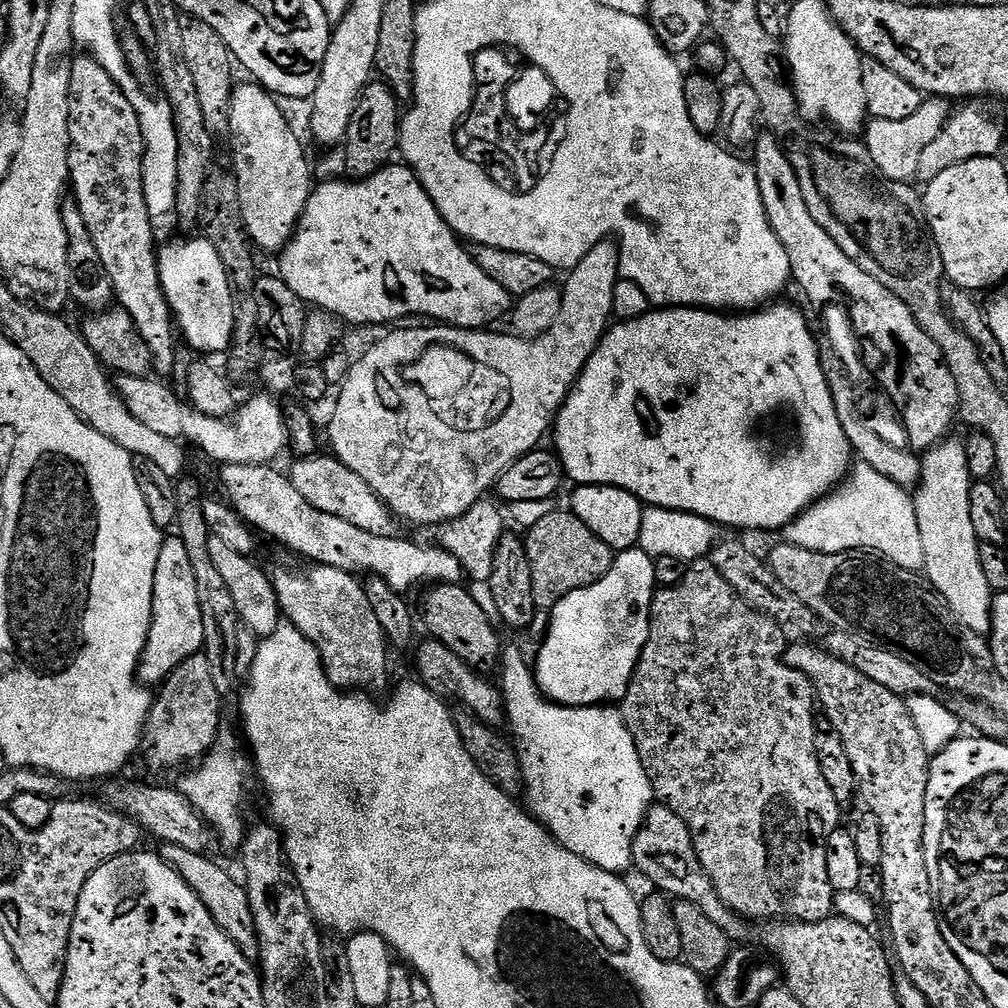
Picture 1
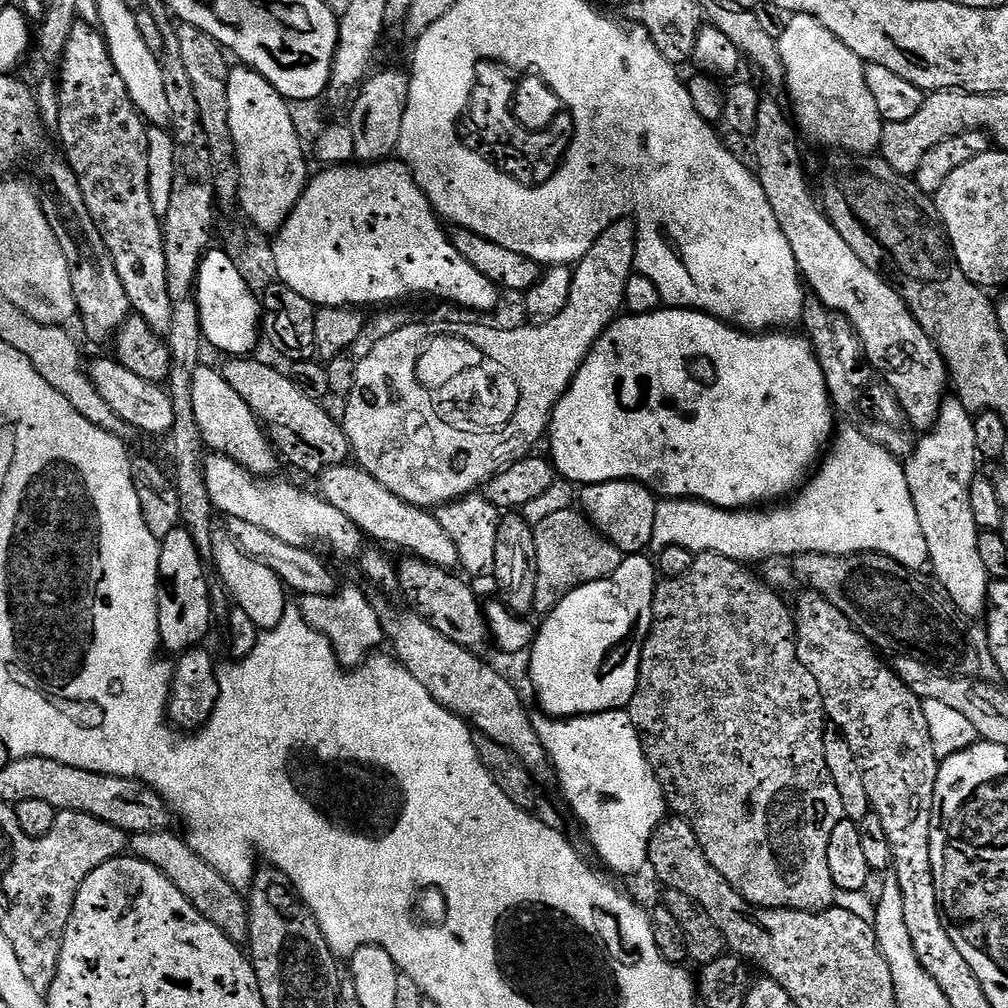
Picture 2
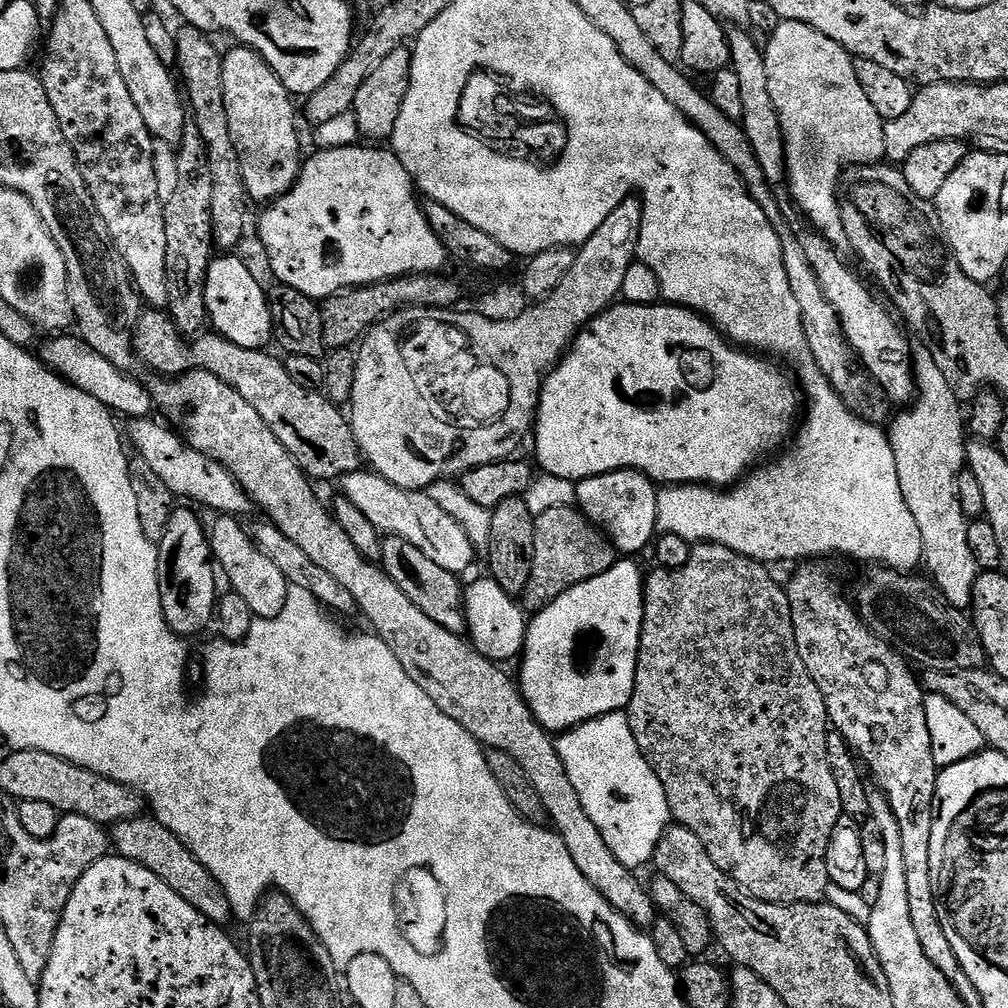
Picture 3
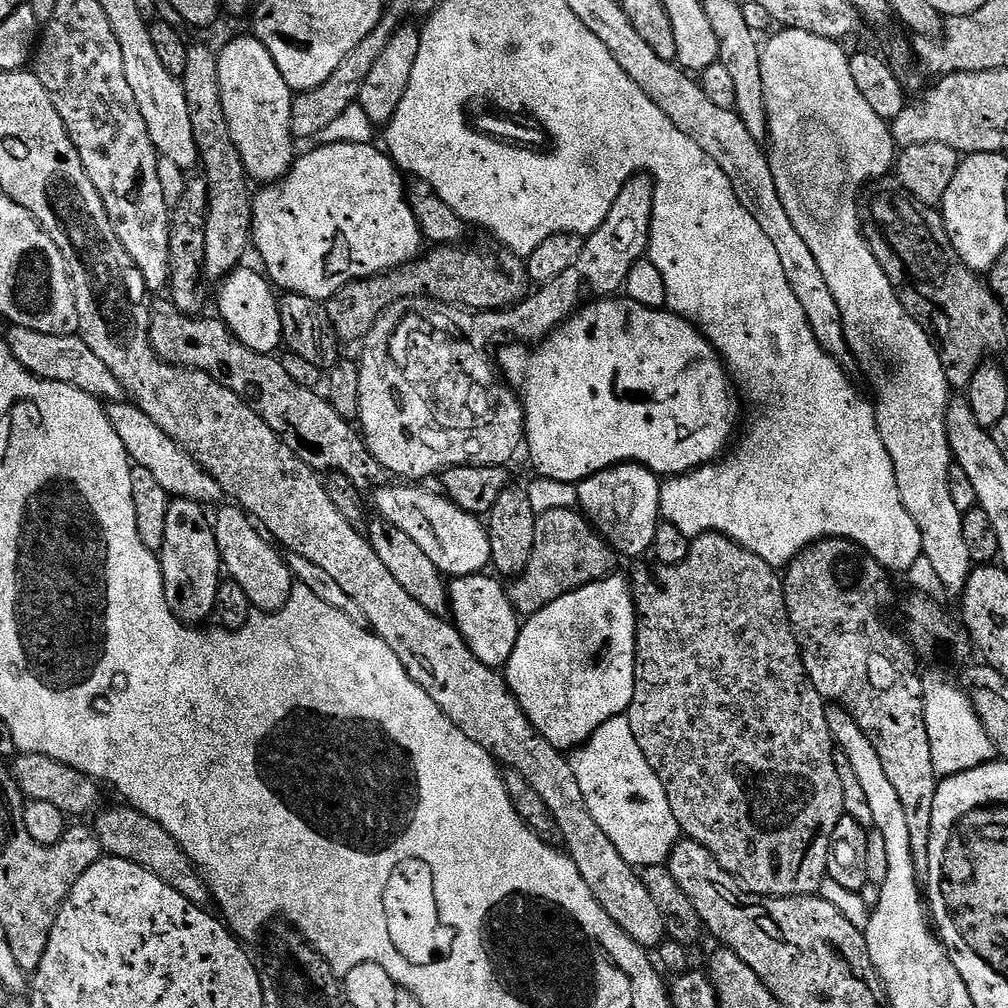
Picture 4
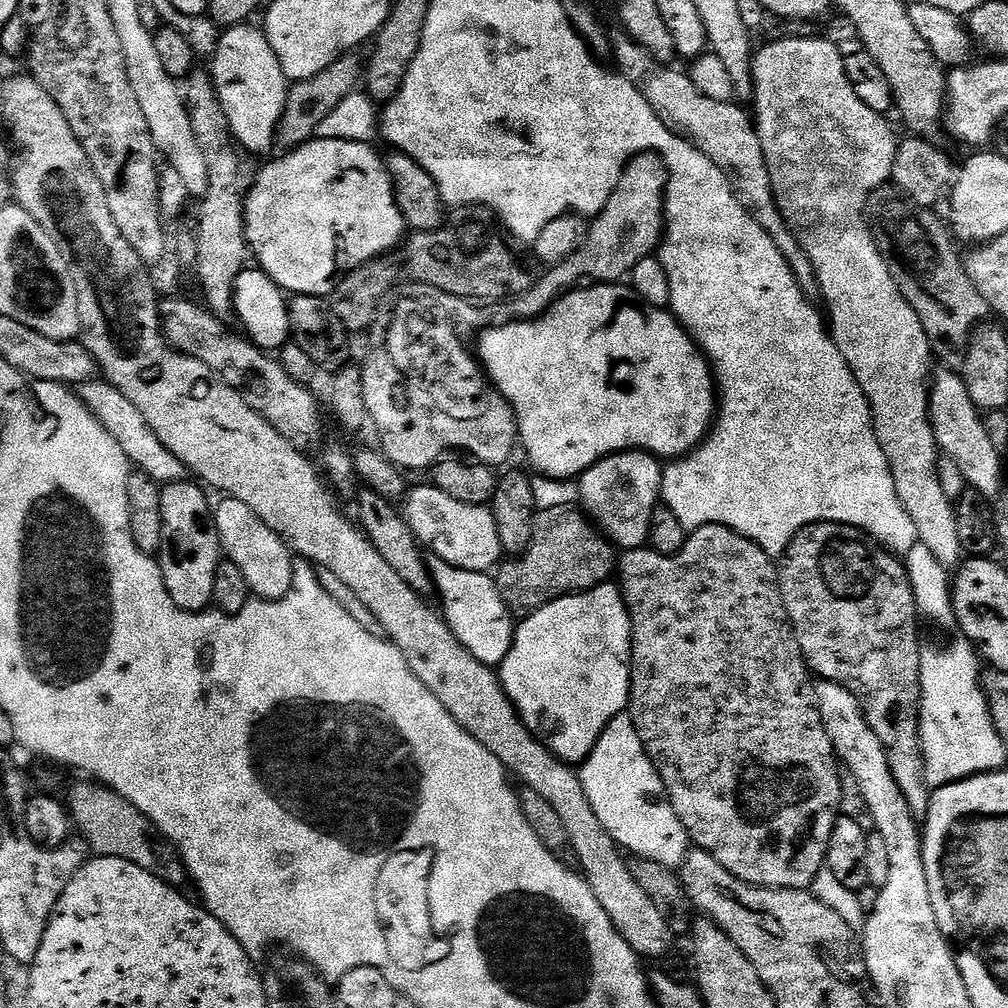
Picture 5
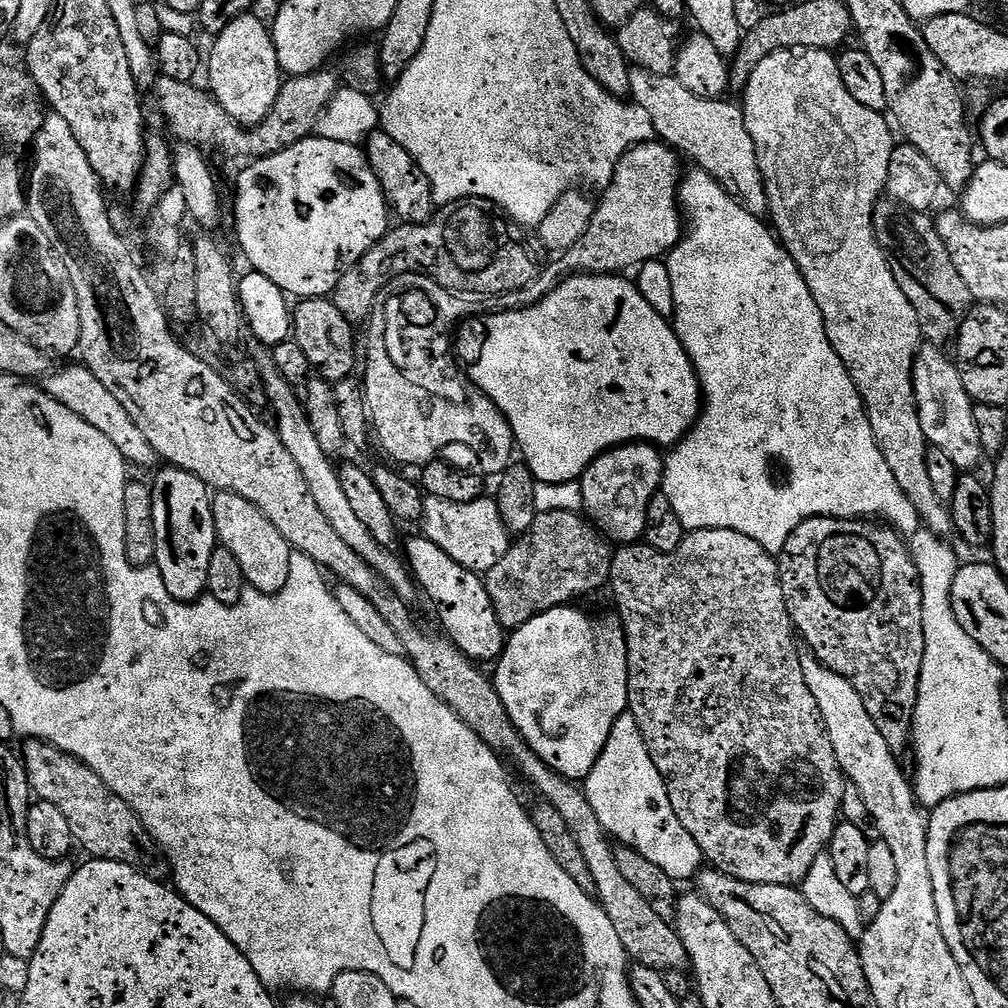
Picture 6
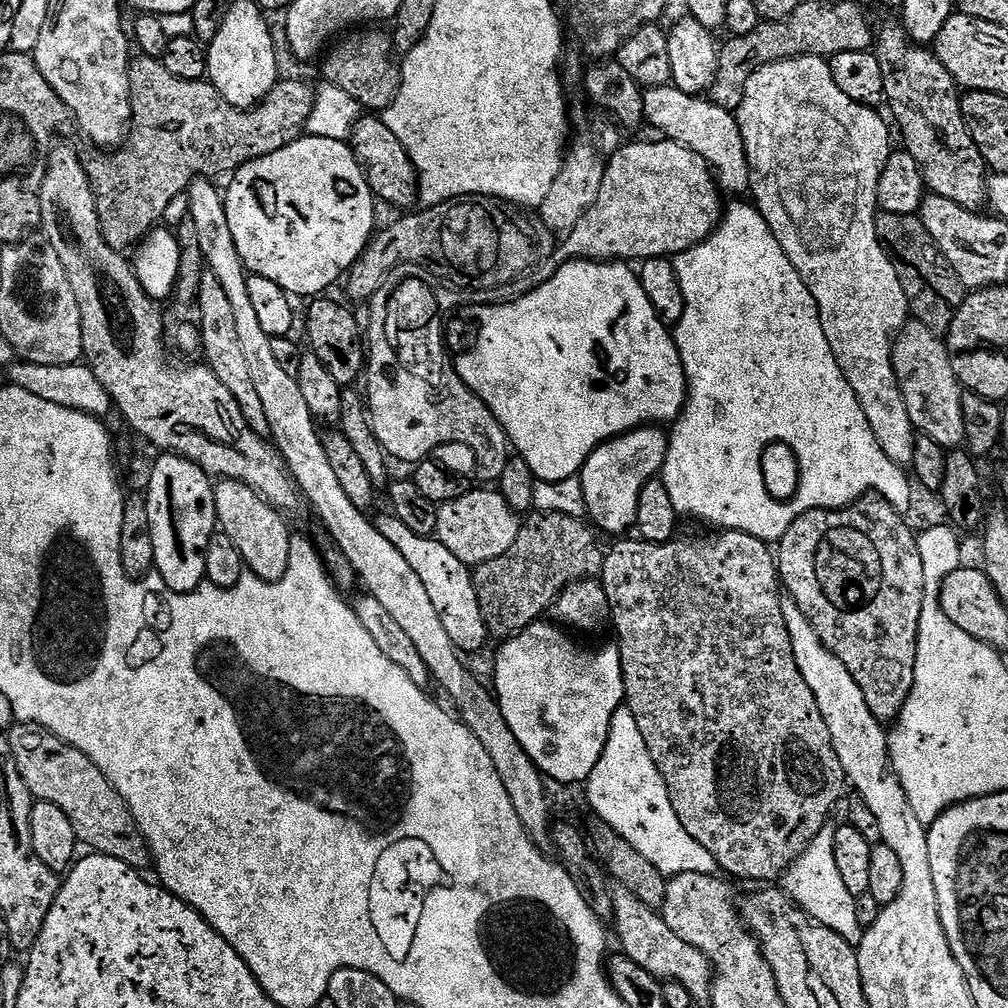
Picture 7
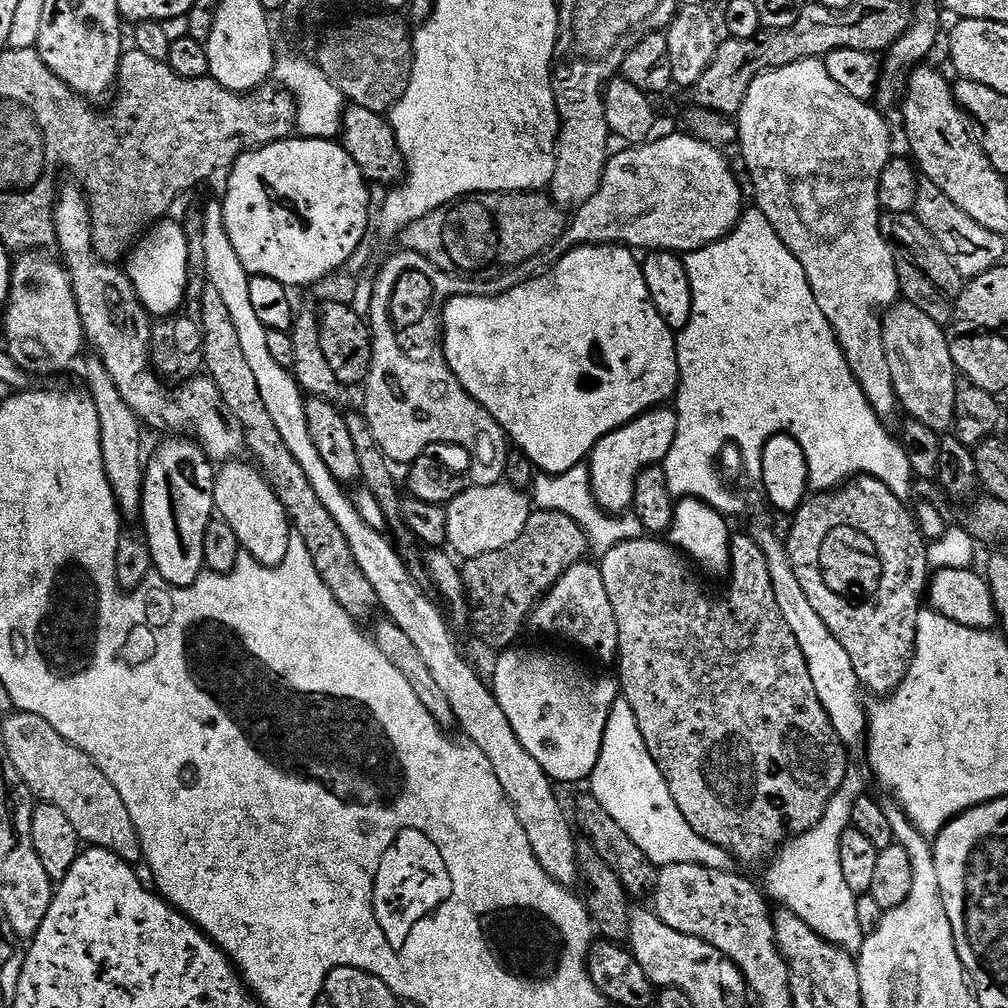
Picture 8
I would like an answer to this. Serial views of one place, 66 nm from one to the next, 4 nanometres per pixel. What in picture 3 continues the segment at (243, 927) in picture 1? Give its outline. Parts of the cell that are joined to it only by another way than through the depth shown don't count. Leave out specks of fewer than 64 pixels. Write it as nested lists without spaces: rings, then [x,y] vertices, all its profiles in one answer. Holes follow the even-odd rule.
[[[151,815],[135,816],[133,820],[123,820],[120,824],[111,825],[110,844],[115,855],[126,858],[130,862],[138,862],[138,866],[150,870],[150,874],[158,874],[158,878],[162,878],[162,882],[166,882],[166,886],[170,886],[170,890],[178,894],[178,898],[190,902],[190,906],[194,906],[194,910],[198,910],[198,914],[202,914],[210,923],[221,926],[233,923],[230,898],[226,898],[226,890],[218,886],[218,878],[214,878],[214,874],[210,874],[210,870],[206,870],[206,866],[202,866],[198,858],[194,858],[194,854],[190,854],[190,850],[186,850],[186,846],[178,842],[178,838],[174,838],[174,834],[170,834],[170,830],[166,830],[166,826],[162,826]]]

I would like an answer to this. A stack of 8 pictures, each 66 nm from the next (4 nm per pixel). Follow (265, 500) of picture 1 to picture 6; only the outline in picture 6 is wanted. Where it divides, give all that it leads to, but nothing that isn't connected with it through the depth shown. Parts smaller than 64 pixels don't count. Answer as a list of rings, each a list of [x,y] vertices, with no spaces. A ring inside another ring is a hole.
[[[75,363],[69,368],[60,368],[57,372],[56,369],[49,371],[48,375],[43,377],[42,387],[46,395],[54,398],[54,402],[62,402],[62,406],[66,406],[66,410],[78,414],[78,418],[82,418],[82,422],[90,422],[90,426],[94,426],[94,430],[106,434],[106,438],[110,438],[110,442],[114,442],[114,446],[118,446],[122,458],[128,461],[129,465],[136,467],[137,464],[140,468],[148,468],[152,463],[157,463],[158,457],[154,446],[150,446],[150,442],[146,442],[142,430],[138,430],[134,418],[130,418],[130,414],[126,414],[122,402],[118,402],[118,398],[114,398],[114,394],[110,394],[110,390],[106,390],[106,386],[102,386],[102,382],[98,382],[98,378],[94,378],[92,371],[85,368],[83,363]]]

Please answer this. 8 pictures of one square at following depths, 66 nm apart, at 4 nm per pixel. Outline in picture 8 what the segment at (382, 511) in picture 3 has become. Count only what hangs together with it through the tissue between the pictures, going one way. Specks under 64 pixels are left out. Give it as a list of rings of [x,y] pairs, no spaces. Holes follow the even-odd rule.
[[[507,482],[465,487],[464,492],[458,494],[446,507],[447,547],[460,558],[481,556],[510,546],[510,542],[516,541],[518,534],[526,530],[526,522],[534,511],[533,497],[525,489],[515,488]]]

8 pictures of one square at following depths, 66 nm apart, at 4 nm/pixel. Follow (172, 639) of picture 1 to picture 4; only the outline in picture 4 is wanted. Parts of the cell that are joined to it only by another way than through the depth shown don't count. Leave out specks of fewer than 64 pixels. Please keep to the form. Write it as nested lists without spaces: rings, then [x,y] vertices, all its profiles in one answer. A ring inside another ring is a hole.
[[[173,499],[166,510],[165,541],[158,553],[162,578],[164,579],[164,589],[166,590],[166,602],[173,614],[189,626],[203,625],[207,621],[204,619],[215,613],[215,602],[222,581],[220,551],[218,550],[216,535],[212,529],[213,521],[210,519],[209,513],[207,516],[204,512],[207,511],[203,504],[195,504],[193,500]]]

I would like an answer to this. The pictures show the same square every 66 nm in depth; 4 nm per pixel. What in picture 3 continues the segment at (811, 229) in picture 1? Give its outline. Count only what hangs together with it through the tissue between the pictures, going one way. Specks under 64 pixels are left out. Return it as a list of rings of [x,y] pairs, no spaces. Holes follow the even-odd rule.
[[[734,28],[729,31],[728,46],[731,52],[731,67],[738,83],[741,85],[742,95],[742,125],[745,136],[757,156],[762,173],[772,186],[783,185],[786,180],[784,171],[784,139],[782,128],[778,122],[778,112],[774,110],[774,104],[770,99],[769,79],[766,78],[765,60],[760,46],[756,46],[753,38],[742,28]],[[807,231],[799,233],[798,236],[803,253],[806,254],[807,261],[813,267],[814,274],[817,275],[829,304],[837,311],[849,346],[855,350],[869,374],[881,384],[893,405],[911,405],[918,389],[914,371],[914,348],[913,345],[908,345],[909,333],[900,332],[901,325],[897,317],[891,311],[888,313],[872,297],[871,290],[844,265],[844,260],[836,253],[839,251],[834,245],[824,239],[819,232]]]

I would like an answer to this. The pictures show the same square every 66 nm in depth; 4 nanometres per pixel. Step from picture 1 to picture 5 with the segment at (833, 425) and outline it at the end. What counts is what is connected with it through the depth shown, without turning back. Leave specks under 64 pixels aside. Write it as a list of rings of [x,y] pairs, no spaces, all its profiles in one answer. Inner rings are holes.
[[[623,283],[597,284],[581,286],[571,292],[564,293],[543,316],[539,318],[520,318],[511,324],[497,324],[485,328],[479,333],[480,352],[478,360],[482,365],[493,388],[499,390],[516,415],[516,431],[522,452],[528,455],[528,460],[537,468],[541,477],[552,480],[567,480],[579,477],[581,473],[594,466],[599,460],[613,456],[619,452],[631,452],[640,449],[641,452],[652,453],[657,458],[679,458],[688,455],[704,441],[718,411],[718,389],[714,383],[714,372],[704,353],[696,346],[696,341],[689,336],[688,331],[681,326],[679,320],[668,310],[653,310],[634,295],[631,287]]]

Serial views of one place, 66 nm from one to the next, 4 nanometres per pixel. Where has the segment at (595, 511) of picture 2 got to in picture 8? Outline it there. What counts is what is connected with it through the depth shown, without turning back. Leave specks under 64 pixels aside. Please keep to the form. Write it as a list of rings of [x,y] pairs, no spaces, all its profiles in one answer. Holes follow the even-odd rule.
[[[668,406],[652,408],[624,424],[618,431],[604,435],[592,448],[588,459],[591,488],[598,507],[611,515],[621,515],[632,505],[634,482],[644,468],[663,463],[673,448],[677,416]]]

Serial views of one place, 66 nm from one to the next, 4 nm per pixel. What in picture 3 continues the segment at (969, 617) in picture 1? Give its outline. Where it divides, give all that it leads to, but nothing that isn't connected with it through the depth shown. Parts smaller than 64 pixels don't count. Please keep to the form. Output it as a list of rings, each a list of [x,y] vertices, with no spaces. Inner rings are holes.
[[[920,346],[914,352],[914,371],[918,395],[910,406],[891,421],[886,435],[894,450],[902,498],[922,530],[923,563],[940,593],[953,608],[971,609],[972,591],[978,575],[970,542],[966,542],[969,519],[958,502],[958,478],[966,468],[966,416],[960,413],[962,402],[950,390],[950,382],[938,370],[932,351]]]

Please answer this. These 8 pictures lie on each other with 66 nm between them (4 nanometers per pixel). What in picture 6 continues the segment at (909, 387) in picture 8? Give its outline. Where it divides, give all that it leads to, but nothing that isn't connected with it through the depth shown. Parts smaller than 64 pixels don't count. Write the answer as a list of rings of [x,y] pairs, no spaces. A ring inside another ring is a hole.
[[[925,343],[916,354],[912,367],[912,385],[916,395],[918,422],[922,422],[922,434],[929,445],[944,453],[961,470],[976,470],[982,461],[978,442],[978,425],[974,422],[974,402],[962,386],[962,374],[958,374],[955,359],[937,345]]]

